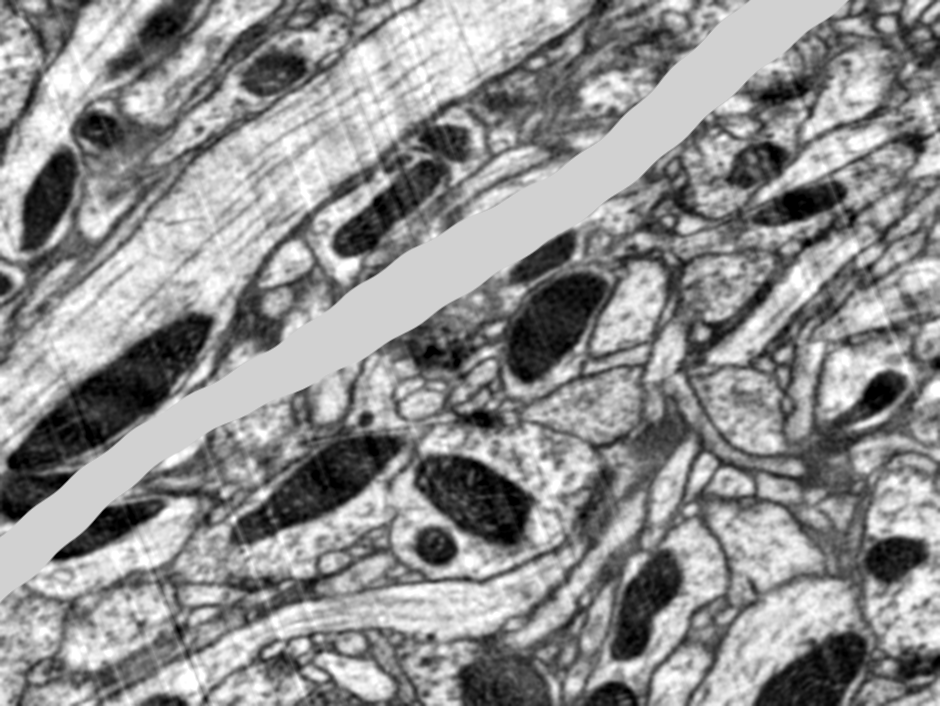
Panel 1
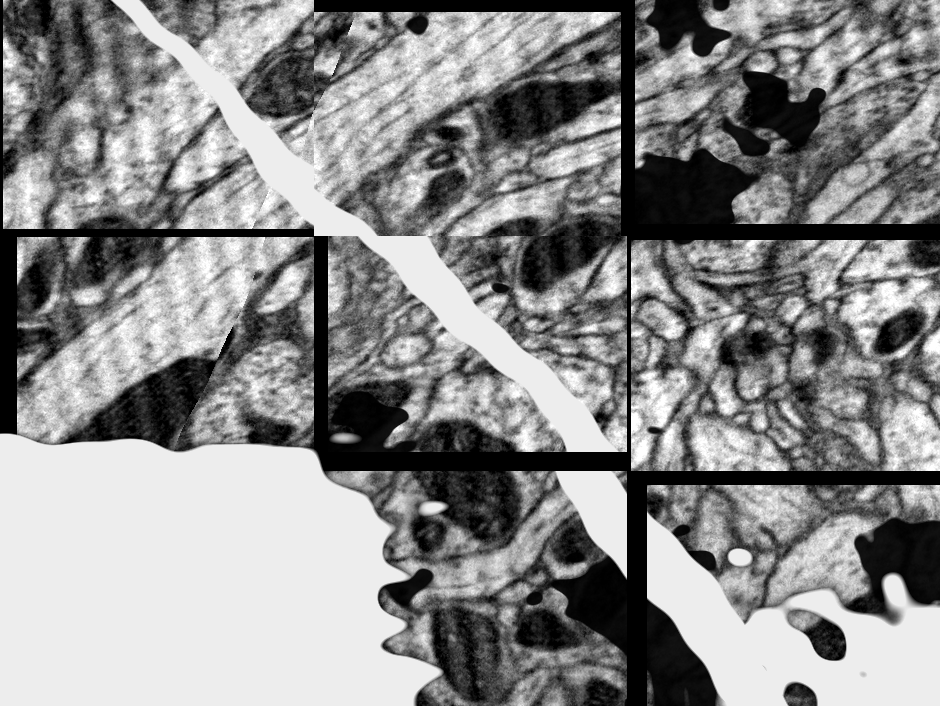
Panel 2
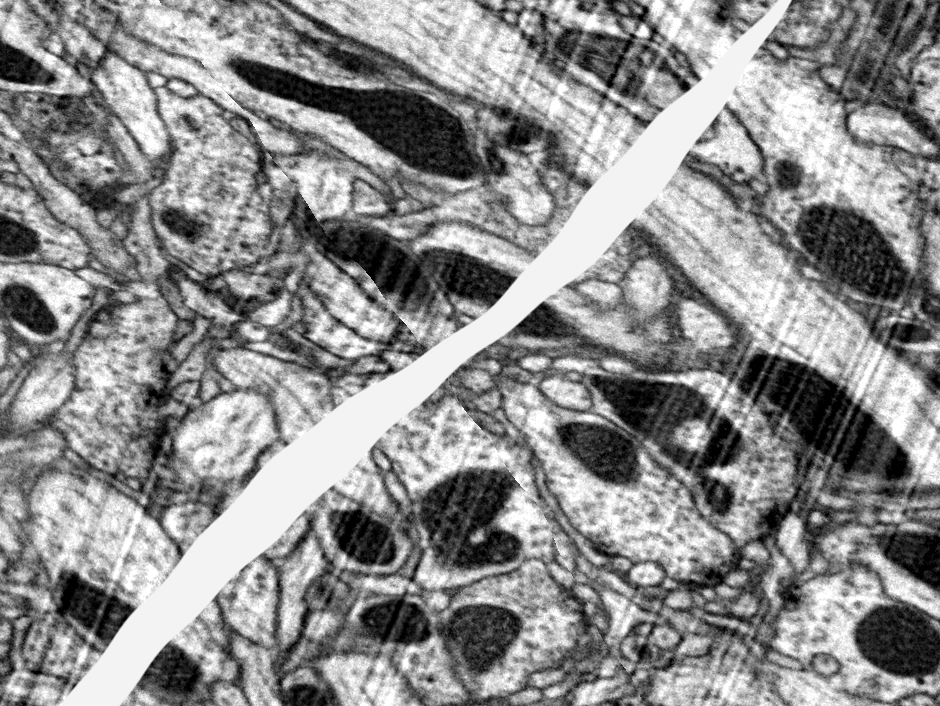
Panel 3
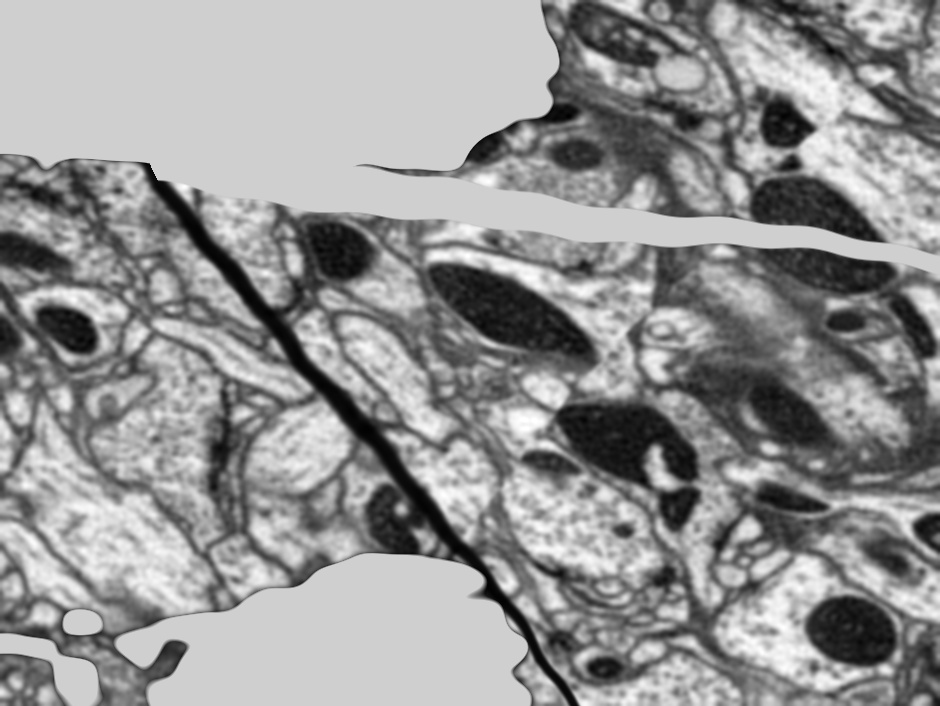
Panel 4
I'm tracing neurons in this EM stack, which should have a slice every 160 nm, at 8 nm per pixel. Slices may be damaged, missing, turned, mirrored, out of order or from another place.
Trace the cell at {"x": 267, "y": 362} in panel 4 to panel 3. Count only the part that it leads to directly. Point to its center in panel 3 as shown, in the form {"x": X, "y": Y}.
{"x": 301, "y": 396}

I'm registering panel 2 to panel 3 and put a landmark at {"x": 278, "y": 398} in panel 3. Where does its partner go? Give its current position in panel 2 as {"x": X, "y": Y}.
{"x": 656, "y": 404}

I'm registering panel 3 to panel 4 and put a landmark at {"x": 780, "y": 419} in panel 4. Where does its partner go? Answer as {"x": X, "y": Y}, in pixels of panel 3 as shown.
{"x": 828, "y": 418}

